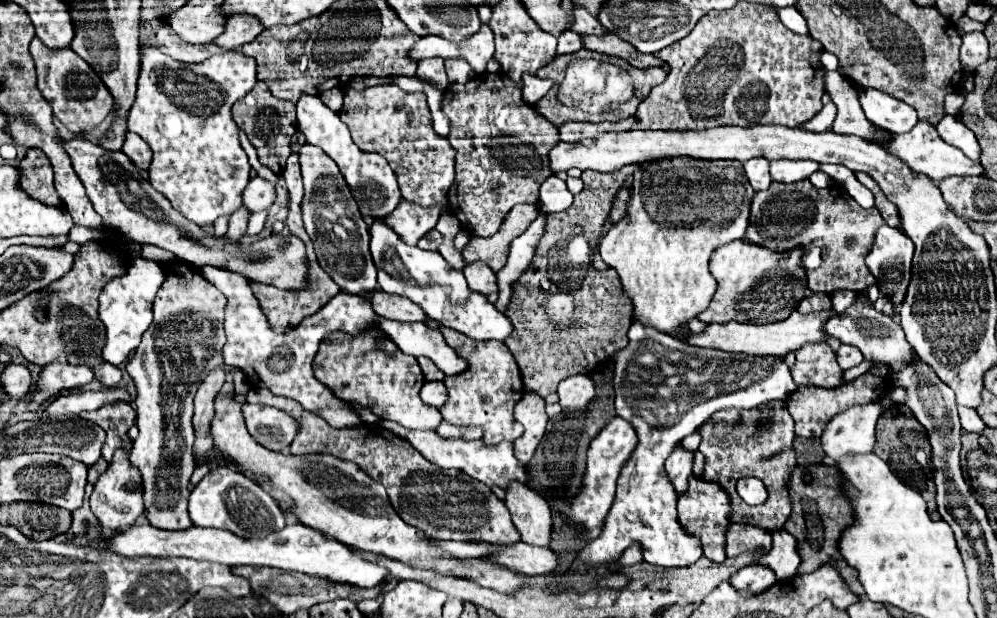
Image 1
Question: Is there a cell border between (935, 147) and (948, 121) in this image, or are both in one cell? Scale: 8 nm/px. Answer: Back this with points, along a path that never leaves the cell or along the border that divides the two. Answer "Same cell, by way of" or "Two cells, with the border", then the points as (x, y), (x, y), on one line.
Two cells, with the border (936, 125), (939, 136), (947, 144), (955, 146), (955, 148), (964, 152), (965, 156), (968, 156), (971, 160), (980, 161)

